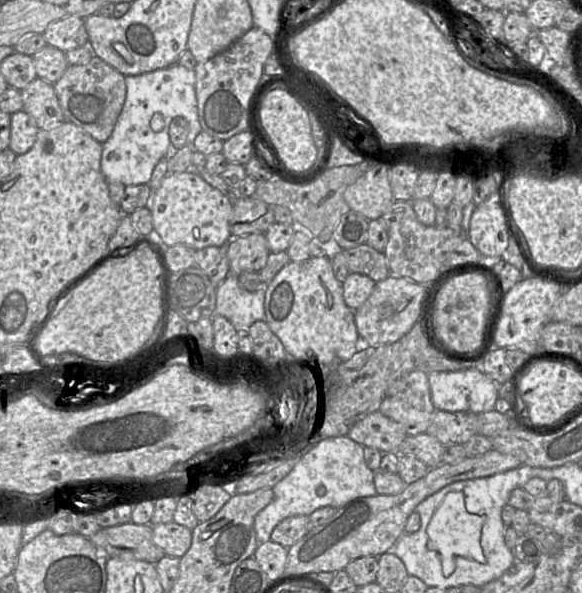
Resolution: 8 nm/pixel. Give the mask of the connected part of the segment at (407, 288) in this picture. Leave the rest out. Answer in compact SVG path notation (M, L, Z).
M389 275L376 282L368 299L355 312L355 323L361 337L361 349L396 342L418 322L425 284L403 276Z

